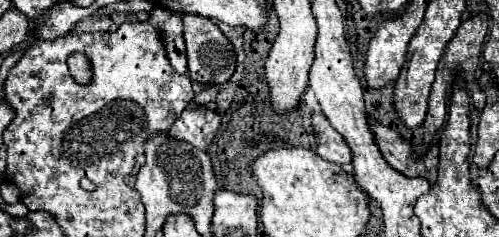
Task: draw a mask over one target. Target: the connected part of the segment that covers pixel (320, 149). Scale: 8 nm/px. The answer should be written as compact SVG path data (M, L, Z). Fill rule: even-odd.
M313 112L313 124L317 126L317 154L335 164L349 164L353 160L351 148L343 140L343 136L329 124L323 112Z

